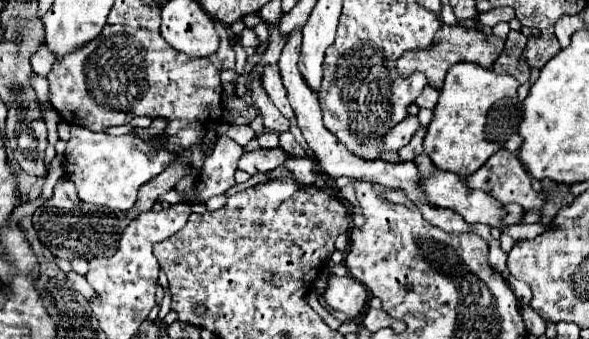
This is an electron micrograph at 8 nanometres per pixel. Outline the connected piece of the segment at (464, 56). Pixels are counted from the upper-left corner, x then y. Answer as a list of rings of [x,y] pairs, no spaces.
[[[442,24],[434,36],[434,42],[432,46],[424,48],[424,50],[408,50],[404,52],[398,62],[396,62],[396,70],[402,78],[408,78],[412,72],[422,72],[428,80],[428,84],[436,90],[442,88],[442,82],[444,82],[444,76],[448,72],[448,68],[452,64],[458,64],[458,62],[474,62],[474,64],[480,64],[484,68],[492,68],[492,64],[496,62],[496,58],[500,56],[500,52],[504,50],[504,40],[494,36],[494,34],[482,34],[480,30],[476,28],[464,28],[464,26],[448,26],[448,24]]]

